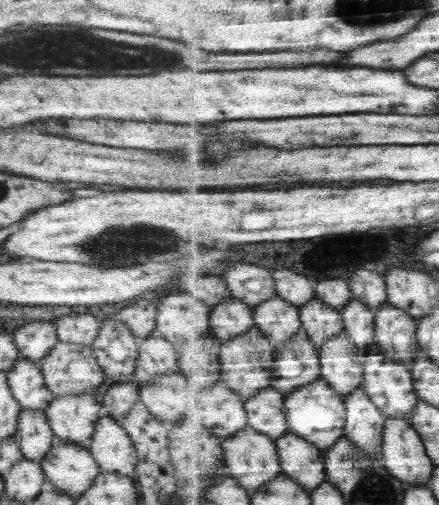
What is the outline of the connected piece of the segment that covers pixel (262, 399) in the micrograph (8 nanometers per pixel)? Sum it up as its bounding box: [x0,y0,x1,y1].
[246,387,291,440]

